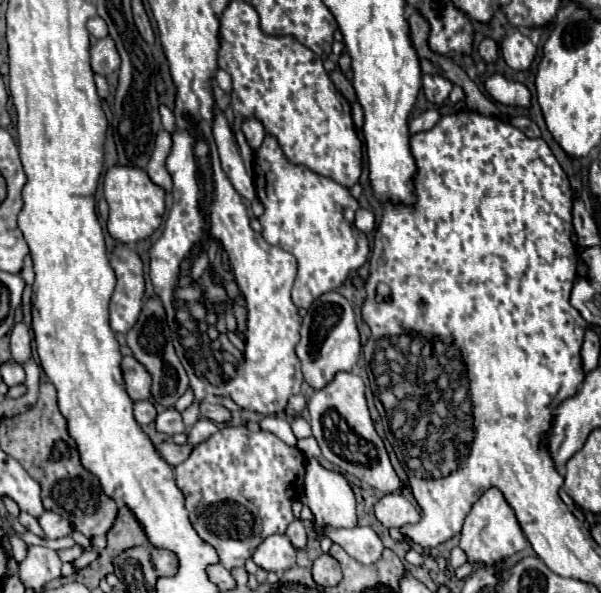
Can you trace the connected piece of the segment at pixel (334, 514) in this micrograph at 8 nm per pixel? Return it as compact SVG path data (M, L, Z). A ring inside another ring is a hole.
M308 459L306 465L306 481L302 491L302 503L310 507L318 523L330 525L330 527L342 527L342 529L354 529L356 527L356 495L352 489L352 483L346 479L342 471L326 469L318 463L318 459Z

